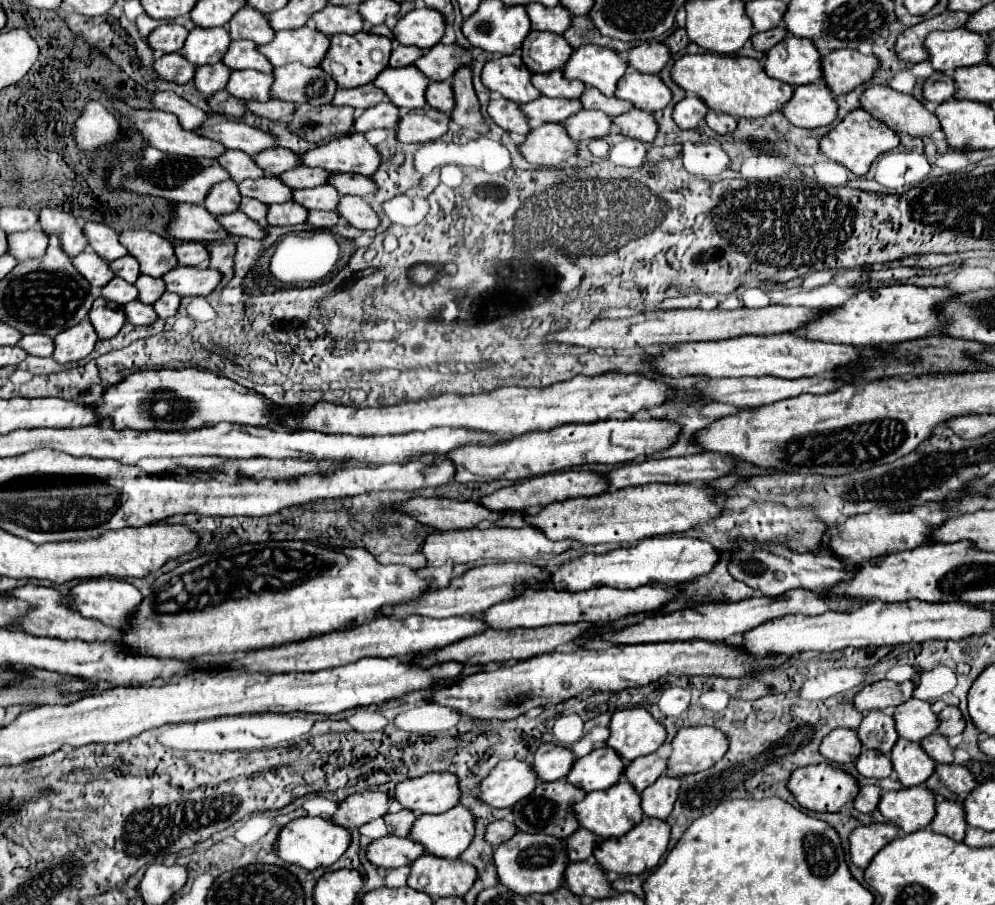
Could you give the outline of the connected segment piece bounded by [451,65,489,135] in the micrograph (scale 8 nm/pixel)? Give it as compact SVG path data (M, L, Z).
M461 65L455 75L453 75L453 97L455 97L455 109L451 113L451 119L465 131L483 135L489 131L489 125L485 125L481 111L479 111L479 101L473 91L471 83L471 67Z

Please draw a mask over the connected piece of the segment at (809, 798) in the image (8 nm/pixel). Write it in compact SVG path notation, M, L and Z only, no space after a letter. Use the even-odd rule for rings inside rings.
M819 763L795 769L789 777L787 789L803 809L815 813L837 813L843 805L853 801L859 785L849 773Z

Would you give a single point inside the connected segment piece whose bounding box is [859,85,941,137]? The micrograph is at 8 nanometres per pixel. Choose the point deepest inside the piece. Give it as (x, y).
(899, 112)

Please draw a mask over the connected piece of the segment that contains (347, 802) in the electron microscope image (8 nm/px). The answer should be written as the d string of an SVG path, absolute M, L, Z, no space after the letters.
M381 791L353 793L339 803L335 815L329 817L329 821L353 831L355 827L369 823L371 819L383 817L387 813L387 803L389 797Z

